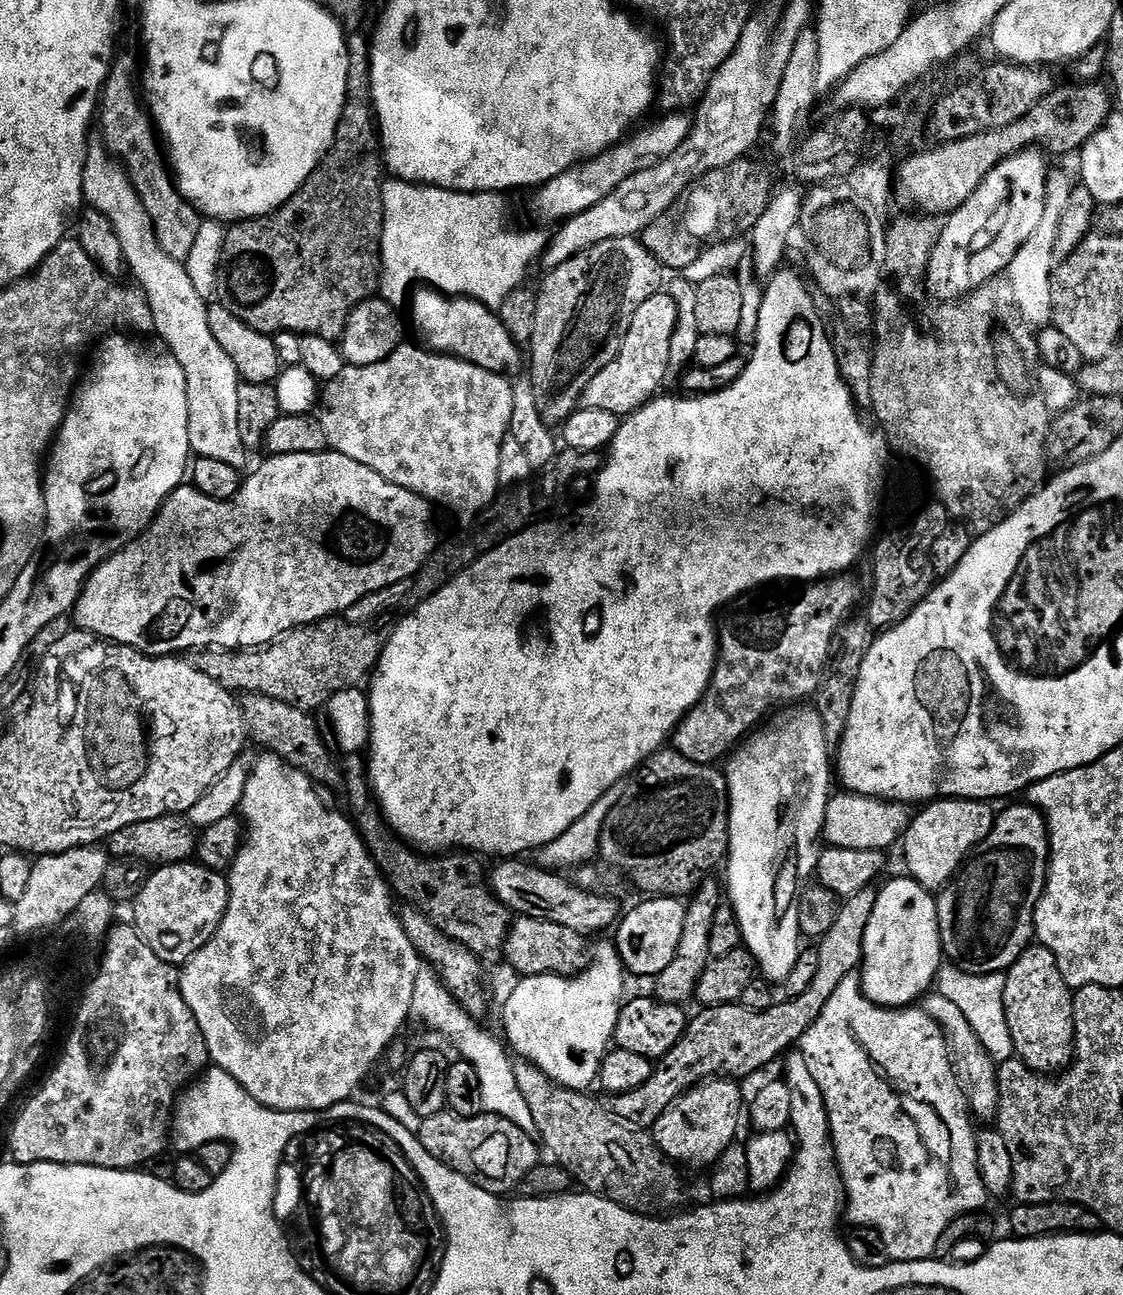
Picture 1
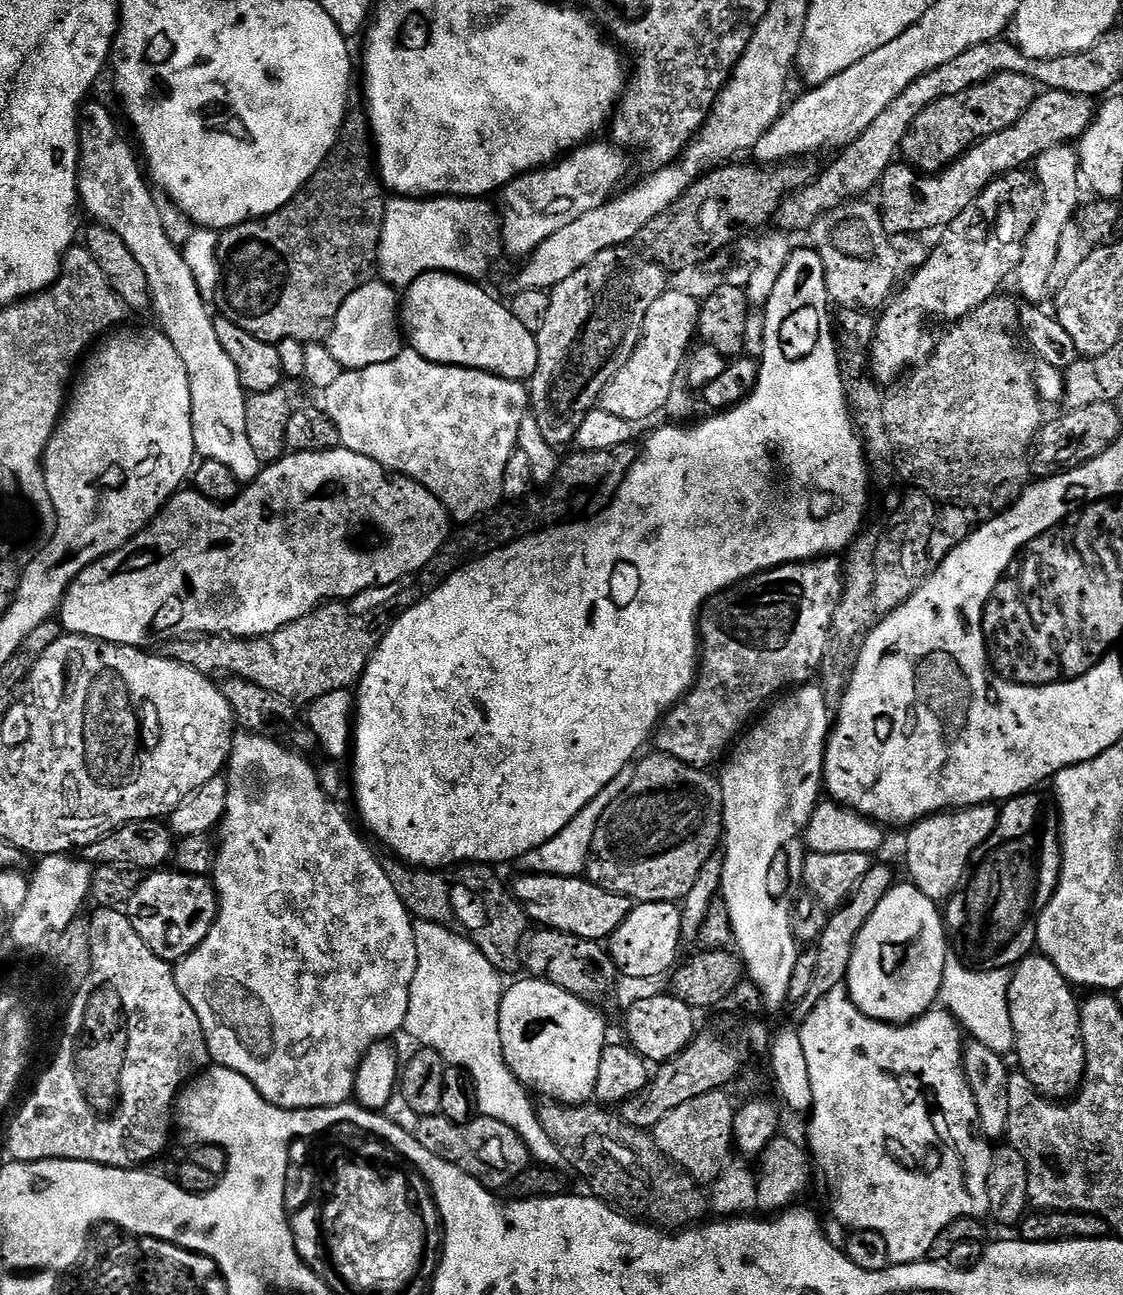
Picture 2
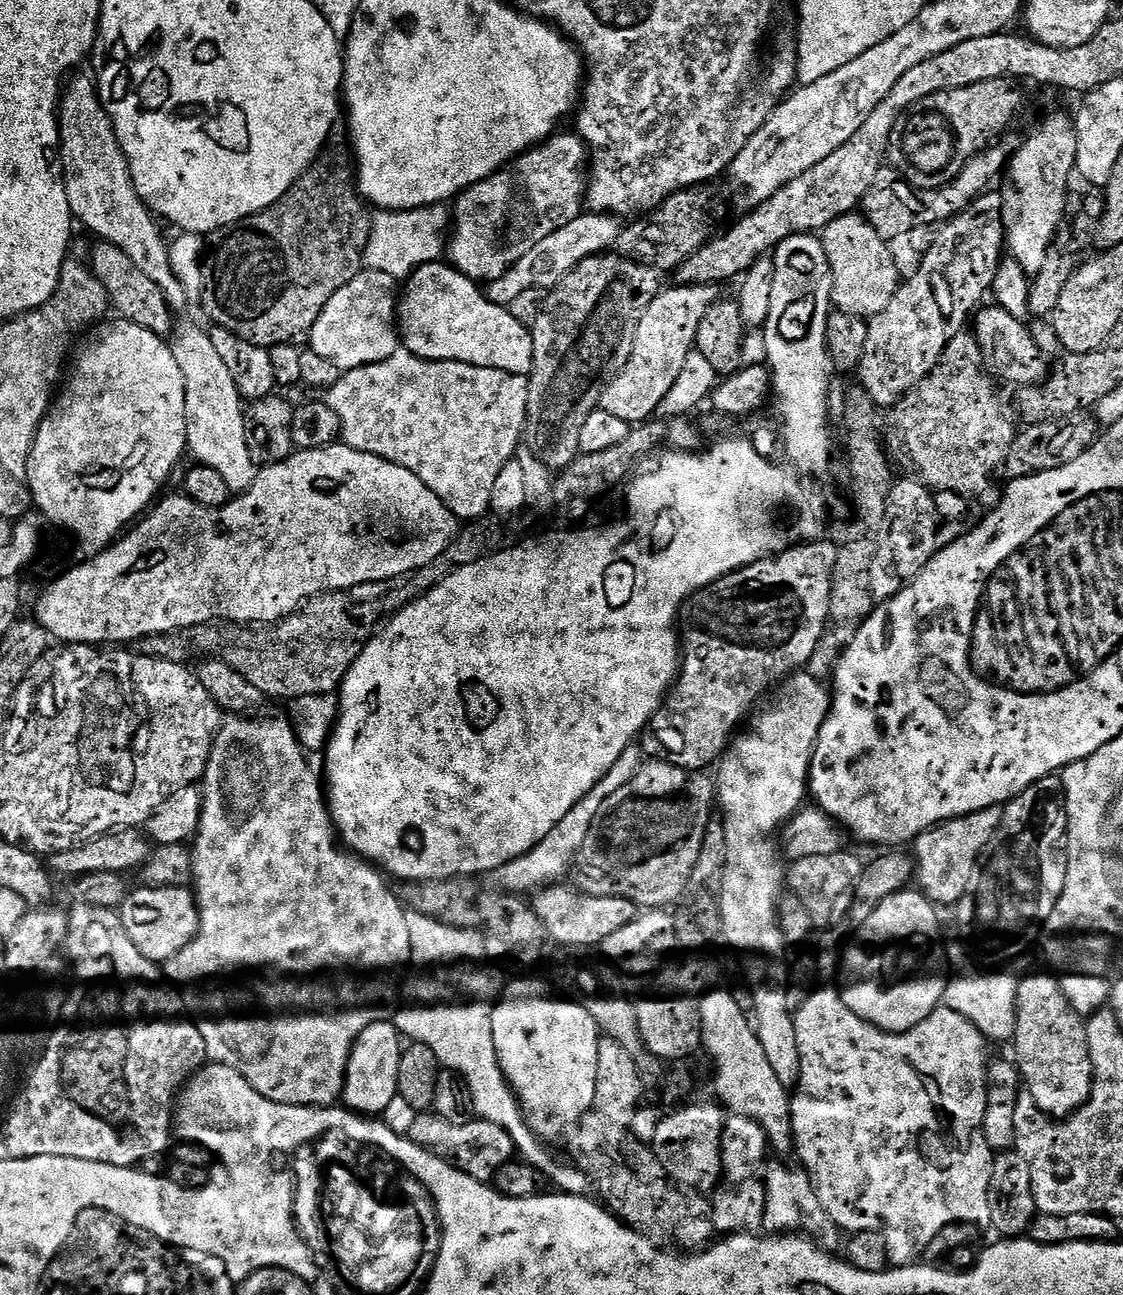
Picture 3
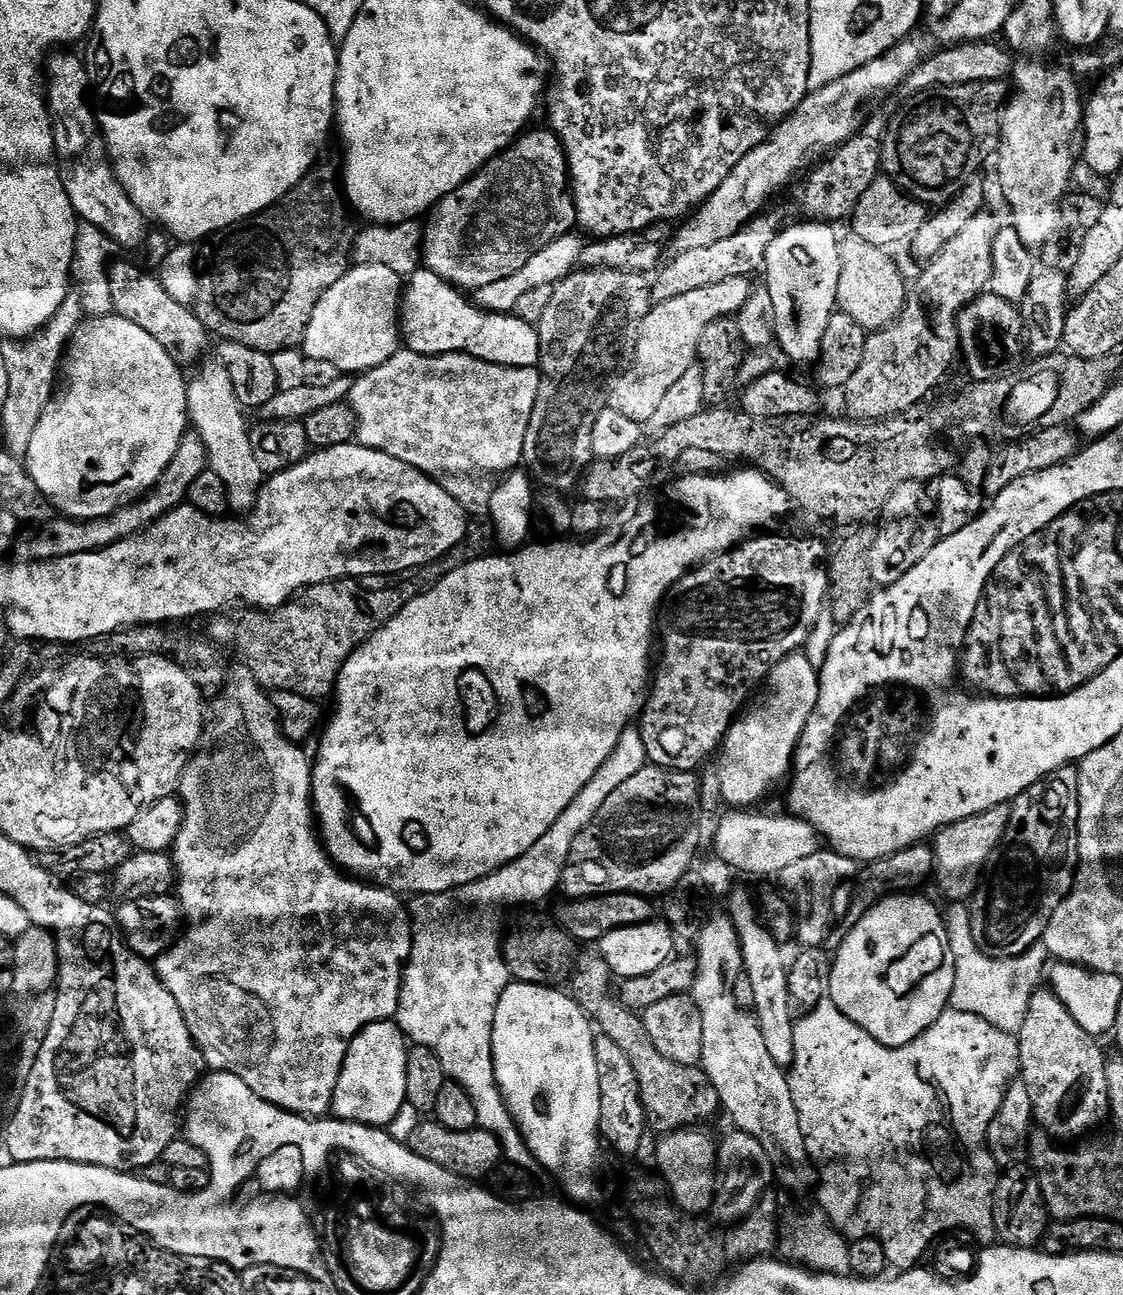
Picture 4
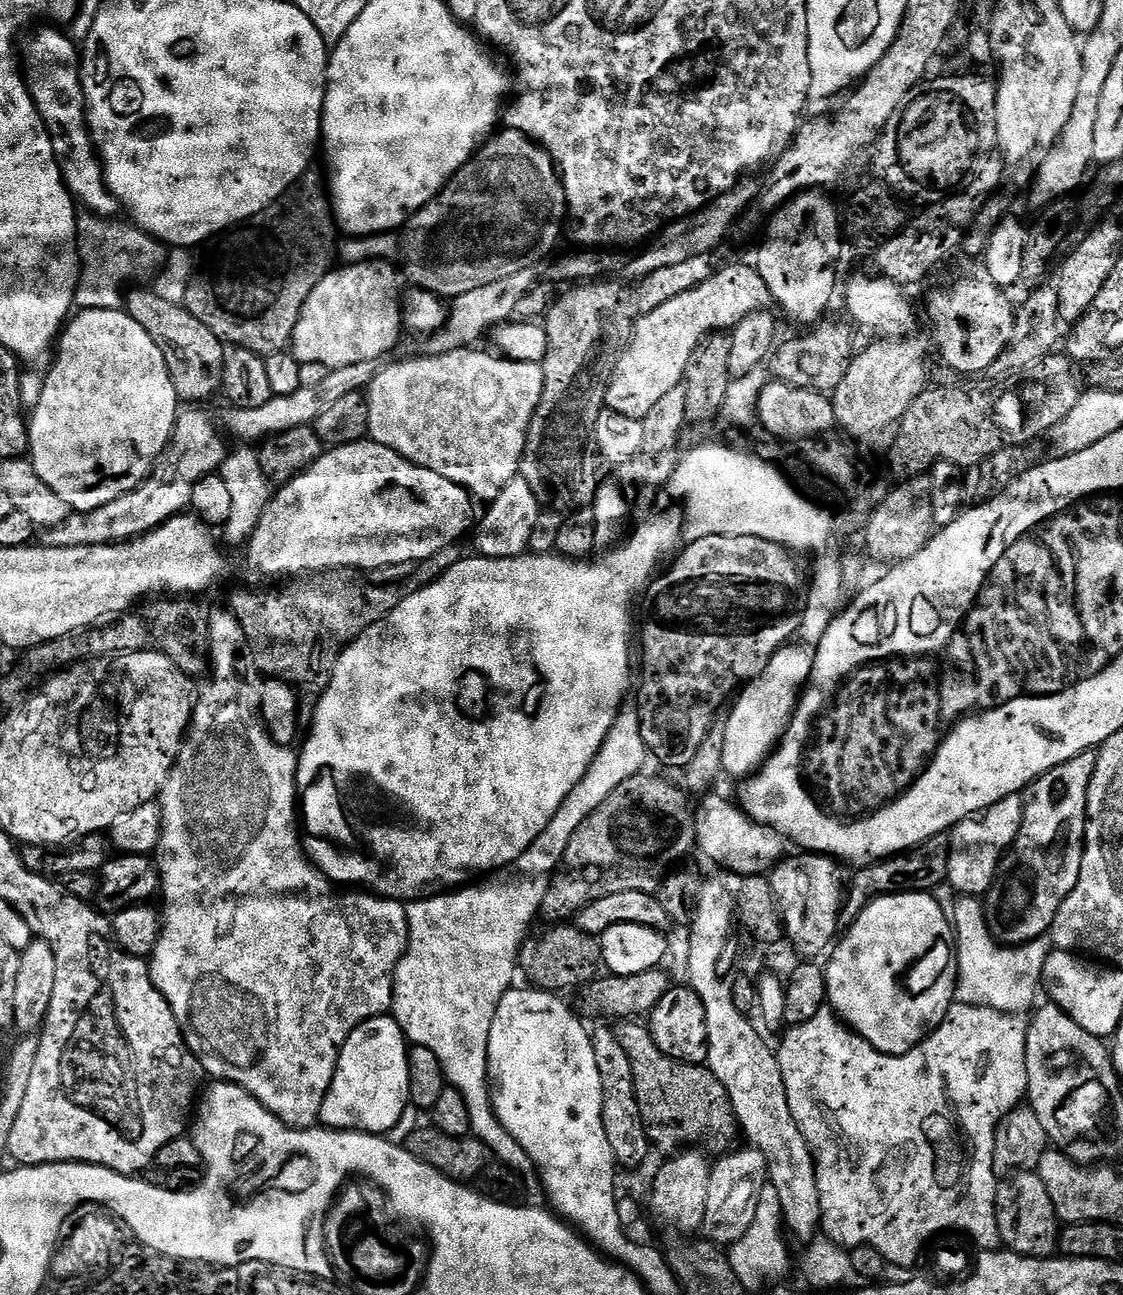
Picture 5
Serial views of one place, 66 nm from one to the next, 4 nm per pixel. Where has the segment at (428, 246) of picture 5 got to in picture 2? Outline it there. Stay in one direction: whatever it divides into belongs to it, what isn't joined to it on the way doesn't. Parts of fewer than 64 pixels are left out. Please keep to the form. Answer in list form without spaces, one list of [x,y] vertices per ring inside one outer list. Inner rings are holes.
[[[585,142],[572,149],[571,152],[560,157],[546,168],[538,168],[524,175],[514,178],[499,193],[498,199],[498,223],[502,237],[502,248],[505,253],[519,258],[527,258],[535,252],[550,234],[558,234],[558,230],[570,226],[582,215],[590,210],[595,210],[611,200],[614,193],[621,187],[620,179],[628,172],[629,153],[623,147],[615,143],[596,144],[597,142]]]

